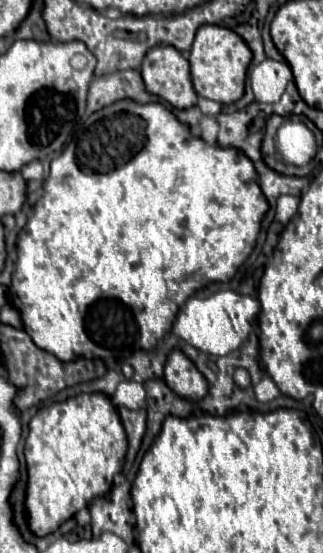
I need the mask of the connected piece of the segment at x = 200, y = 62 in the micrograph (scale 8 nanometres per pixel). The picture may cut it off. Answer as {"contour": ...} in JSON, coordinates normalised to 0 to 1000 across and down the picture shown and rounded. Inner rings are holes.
{"contour":[[[622,47],[598,87],[585,94],[585,116],[591,116],[591,137],[598,137],[598,159],[616,174],[666,181],[678,188],[721,188],[752,174],[759,137],[777,112],[777,90],[765,80],[709,51],[684,47]]]}

